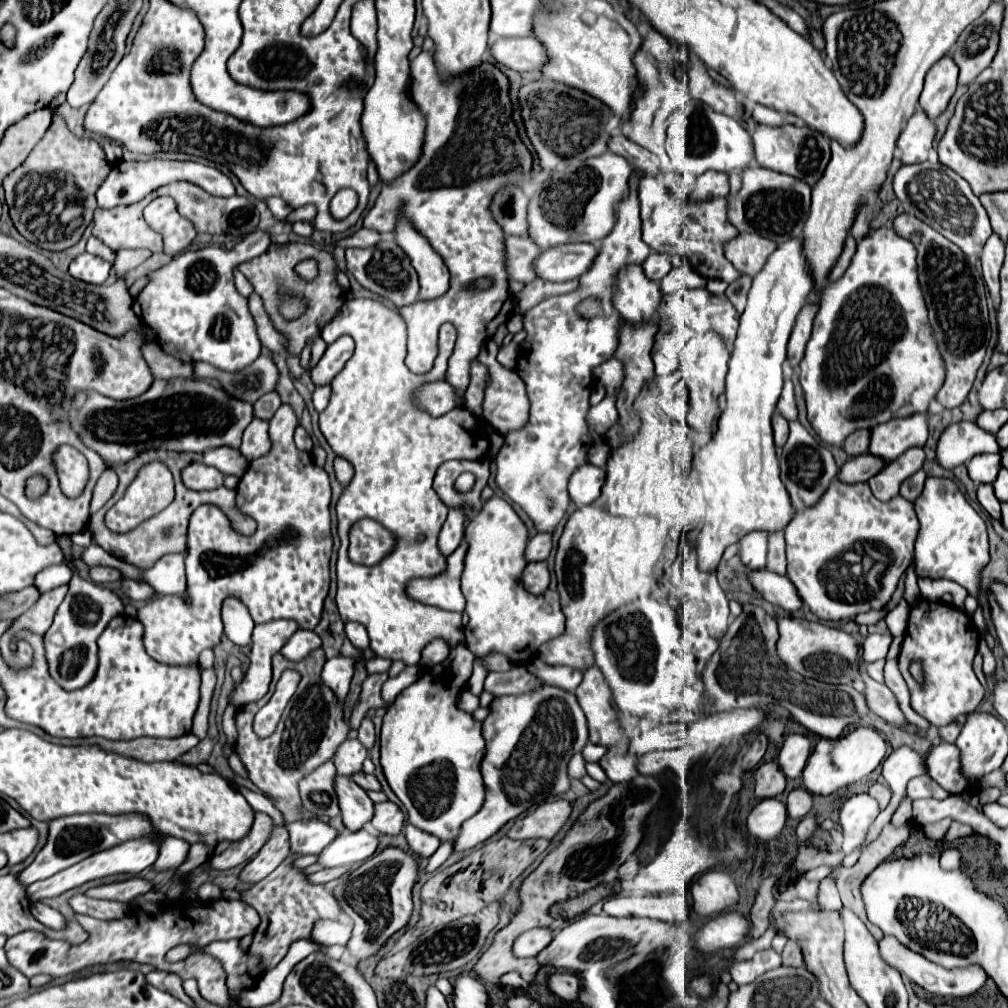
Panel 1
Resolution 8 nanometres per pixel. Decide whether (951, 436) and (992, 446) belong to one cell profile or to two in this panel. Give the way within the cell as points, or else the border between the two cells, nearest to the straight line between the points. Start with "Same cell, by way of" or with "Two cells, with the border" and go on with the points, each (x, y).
Same cell, by way of (972, 446)

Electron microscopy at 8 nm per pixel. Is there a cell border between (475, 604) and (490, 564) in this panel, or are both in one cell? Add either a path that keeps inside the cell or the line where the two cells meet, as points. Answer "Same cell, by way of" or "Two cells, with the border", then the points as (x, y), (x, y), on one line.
Same cell, by way of (487, 603)

